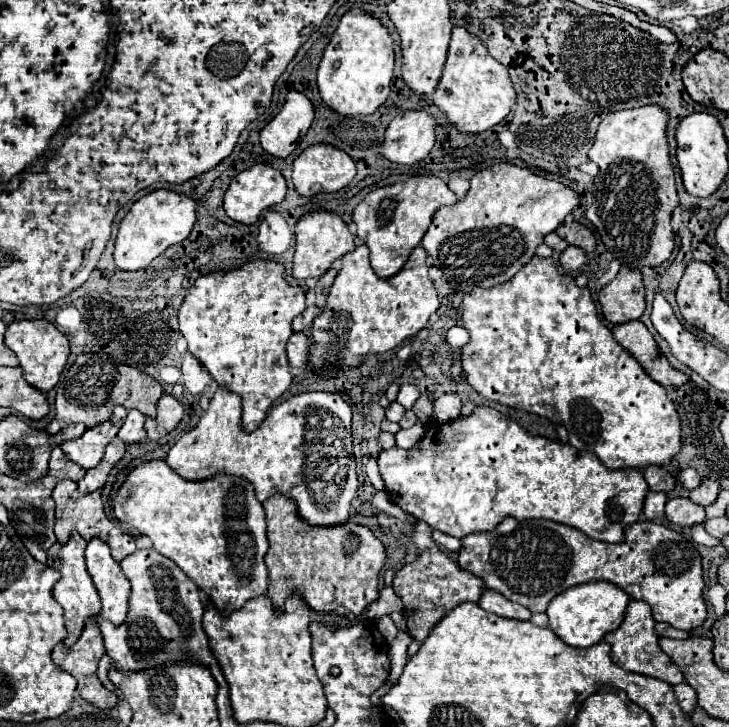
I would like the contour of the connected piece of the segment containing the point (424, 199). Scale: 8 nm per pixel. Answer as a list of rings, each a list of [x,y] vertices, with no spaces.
[[[411,177],[405,183],[395,183],[371,191],[353,211],[357,237],[369,247],[371,267],[377,277],[389,279],[401,271],[411,251],[427,233],[433,213],[443,205],[455,205],[457,197],[439,177]]]

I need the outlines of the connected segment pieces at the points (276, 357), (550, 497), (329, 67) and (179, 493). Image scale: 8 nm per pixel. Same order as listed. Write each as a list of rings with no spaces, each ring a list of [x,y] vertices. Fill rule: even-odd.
[[[251,261],[235,271],[217,271],[201,275],[189,289],[181,309],[179,309],[179,331],[189,345],[189,353],[207,369],[213,381],[241,397],[243,431],[255,431],[265,419],[271,405],[287,391],[291,385],[291,373],[287,363],[285,345],[293,335],[293,317],[305,311],[305,291],[301,287],[291,287],[285,281],[285,267],[273,261]]]
[[[475,409],[475,413],[467,419],[453,419],[453,421],[447,421],[447,423],[433,423],[429,425],[425,437],[411,449],[401,449],[401,447],[393,447],[393,449],[387,449],[379,455],[379,471],[381,471],[381,477],[385,481],[385,487],[387,487],[387,493],[389,493],[389,499],[399,505],[405,513],[417,517],[419,521],[425,521],[431,529],[439,529],[451,537],[457,537],[457,539],[463,539],[465,535],[469,533],[477,533],[477,531],[493,531],[505,517],[515,517],[515,519],[549,519],[549,521],[555,521],[555,523],[563,523],[563,525],[569,525],[569,527],[575,527],[575,529],[581,529],[585,535],[593,537],[593,539],[599,539],[599,541],[605,541],[605,543],[621,543],[623,541],[623,531],[635,521],[641,519],[641,511],[643,511],[643,501],[647,497],[647,483],[643,479],[643,473],[641,471],[631,471],[631,469],[621,469],[621,471],[613,471],[613,469],[607,469],[599,459],[597,455],[589,453],[589,451],[579,451],[571,445],[563,445],[563,443],[555,443],[555,441],[549,441],[545,437],[531,437],[521,425],[517,425],[513,419],[505,417],[503,413],[495,411],[495,409]]]
[[[351,9],[341,17],[331,43],[325,47],[321,57],[317,69],[319,95],[327,107],[343,117],[371,115],[385,103],[389,95],[393,65],[393,39],[387,27],[383,27],[373,15],[361,9]]]
[[[149,461],[133,469],[127,481],[115,495],[113,513],[117,521],[135,527],[141,535],[153,541],[153,549],[177,563],[177,567],[207,593],[211,603],[221,615],[241,609],[249,599],[267,593],[267,567],[263,555],[267,551],[267,525],[263,505],[257,503],[253,485],[247,479],[231,477],[225,473],[207,481],[183,481],[165,461]]]

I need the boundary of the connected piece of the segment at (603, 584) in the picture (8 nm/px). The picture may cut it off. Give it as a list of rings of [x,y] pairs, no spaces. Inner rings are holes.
[[[607,581],[583,583],[563,591],[549,603],[547,607],[549,627],[559,639],[563,639],[563,643],[585,649],[599,643],[607,633],[615,631],[621,625],[627,603],[629,603],[629,595],[613,583]]]

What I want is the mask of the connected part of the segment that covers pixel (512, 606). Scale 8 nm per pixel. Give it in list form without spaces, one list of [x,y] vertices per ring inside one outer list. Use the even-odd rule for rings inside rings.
[[[485,589],[481,599],[479,599],[479,607],[495,613],[499,617],[509,617],[509,619],[517,619],[517,621],[529,621],[531,619],[531,611],[527,607],[521,607],[519,603],[513,603],[509,599],[505,599],[503,595],[499,595],[497,591],[489,591]]]

